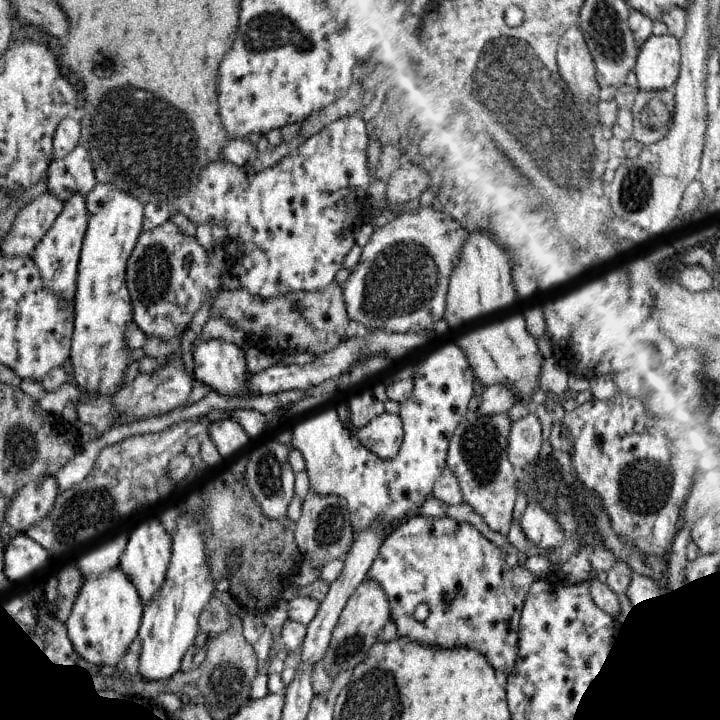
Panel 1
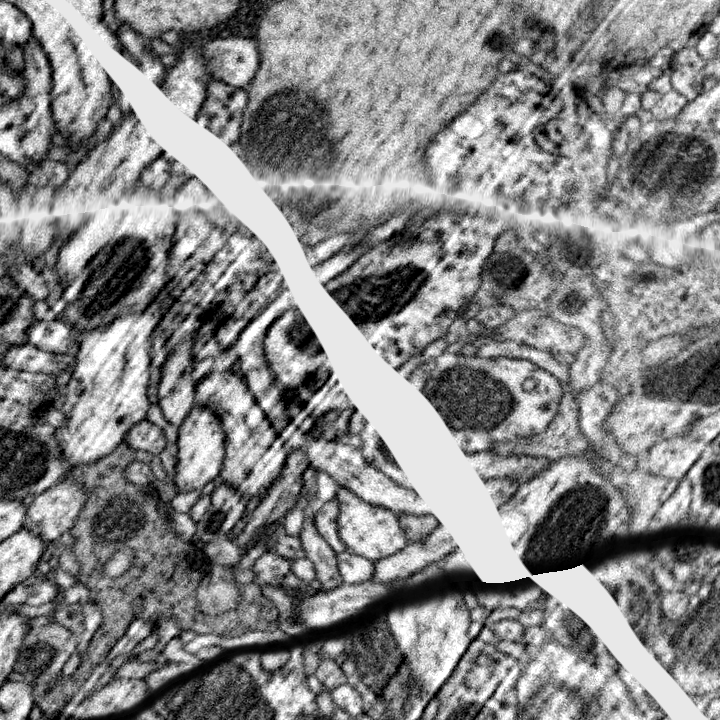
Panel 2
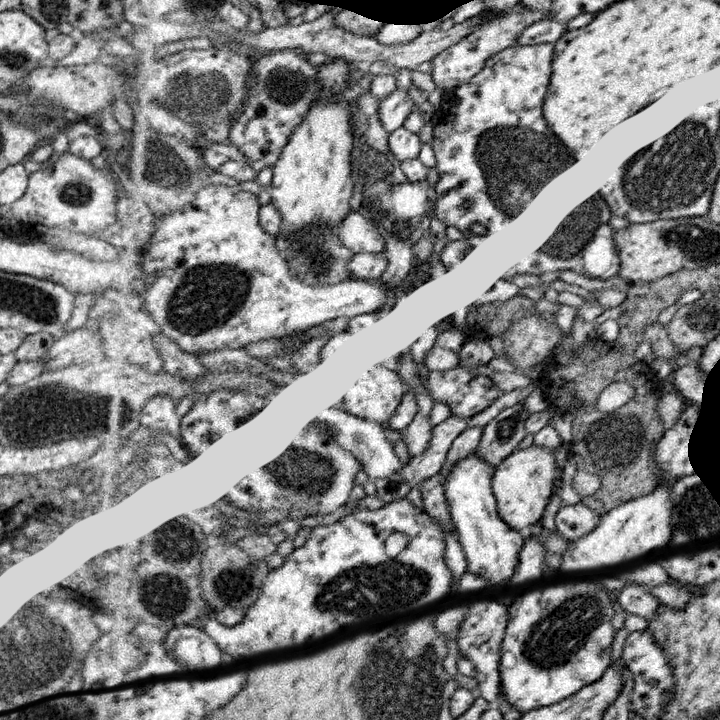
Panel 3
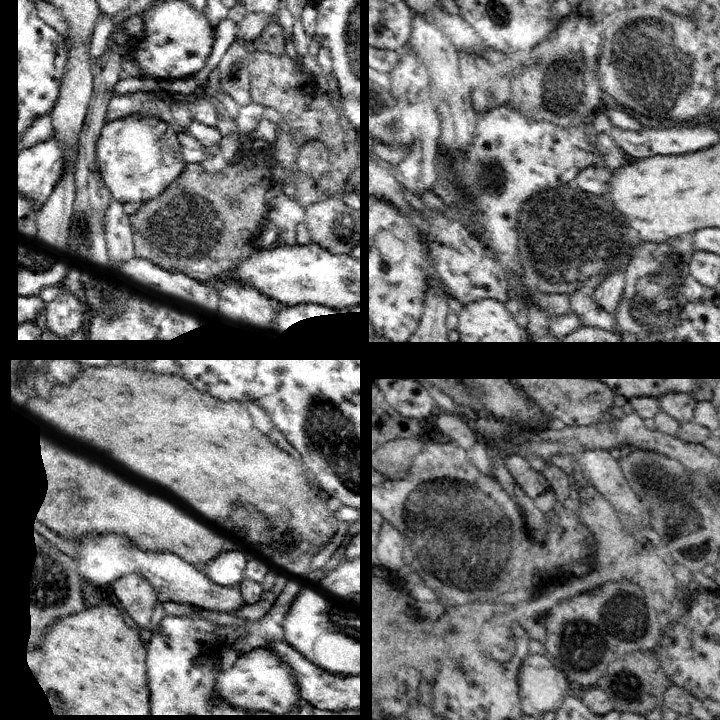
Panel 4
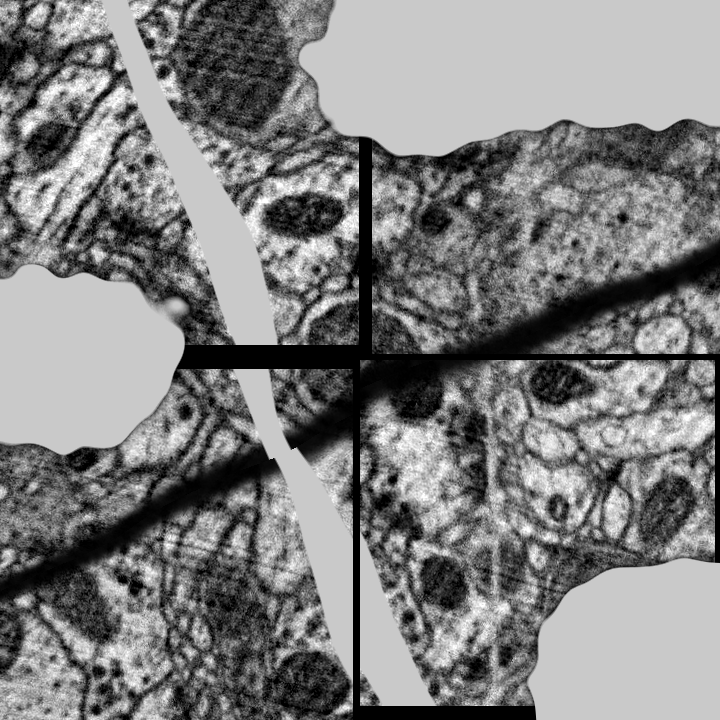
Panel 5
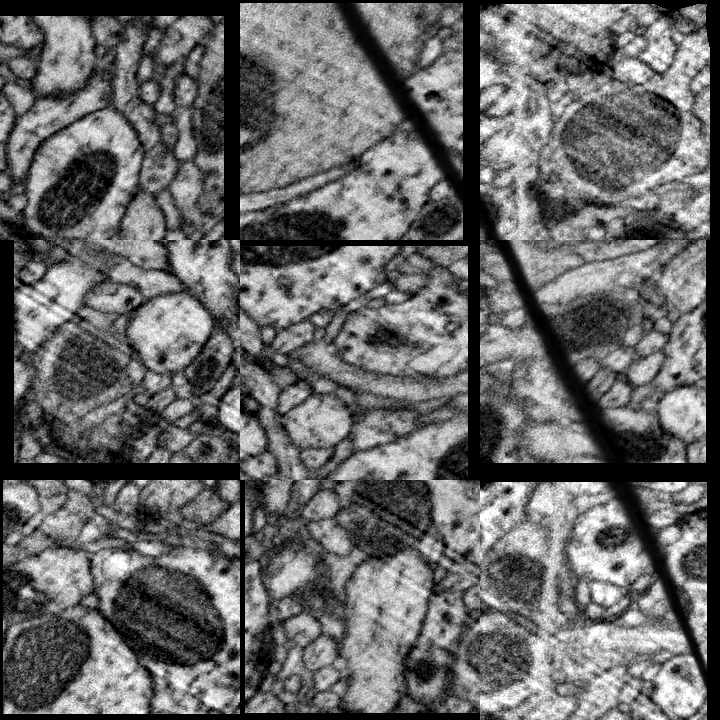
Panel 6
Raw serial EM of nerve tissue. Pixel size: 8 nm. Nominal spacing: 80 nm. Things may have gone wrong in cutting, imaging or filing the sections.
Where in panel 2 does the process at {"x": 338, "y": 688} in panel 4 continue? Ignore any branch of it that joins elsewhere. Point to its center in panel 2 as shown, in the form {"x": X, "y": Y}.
{"x": 115, "y": 164}

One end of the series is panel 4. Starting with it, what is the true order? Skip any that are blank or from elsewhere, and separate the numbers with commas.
4, 6, 3, 2, 5, 1

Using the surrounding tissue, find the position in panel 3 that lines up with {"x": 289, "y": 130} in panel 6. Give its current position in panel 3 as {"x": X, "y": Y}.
{"x": 363, "y": 645}

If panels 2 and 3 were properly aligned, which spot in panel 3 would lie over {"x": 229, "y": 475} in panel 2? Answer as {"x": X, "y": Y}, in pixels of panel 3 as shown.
{"x": 491, "y": 461}

